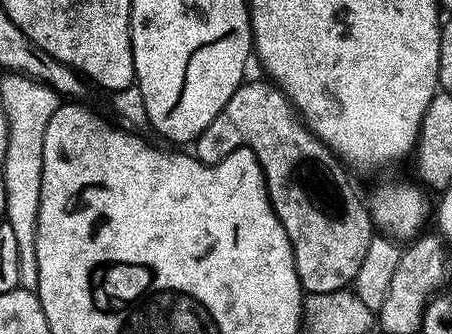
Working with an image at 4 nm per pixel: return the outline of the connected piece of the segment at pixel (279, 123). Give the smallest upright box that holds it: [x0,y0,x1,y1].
[195,79,375,293]

